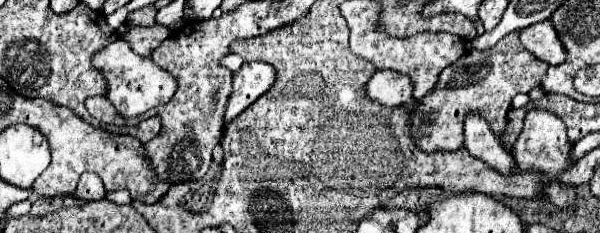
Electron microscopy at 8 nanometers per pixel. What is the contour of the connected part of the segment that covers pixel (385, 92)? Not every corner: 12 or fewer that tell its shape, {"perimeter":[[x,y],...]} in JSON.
{"perimeter":[[379,70],[367,96],[383,106],[413,98],[409,76]]}

